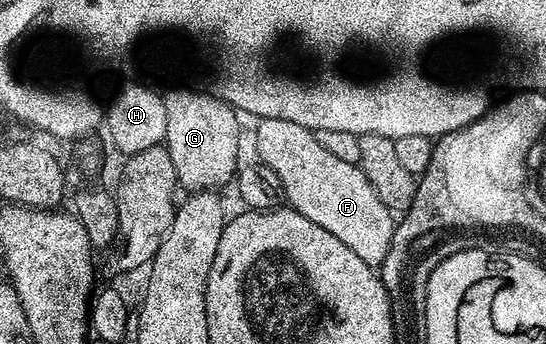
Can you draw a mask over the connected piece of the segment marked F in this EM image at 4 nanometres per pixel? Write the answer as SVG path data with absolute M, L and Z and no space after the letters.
M262 118L257 125L257 154L260 161L272 168L275 176L283 180L285 201L307 220L319 224L338 240L343 240L363 264L379 268L391 248L394 215L375 196L375 188L363 176L357 164L346 164L319 144L316 133L303 124L291 124L291 120Z

